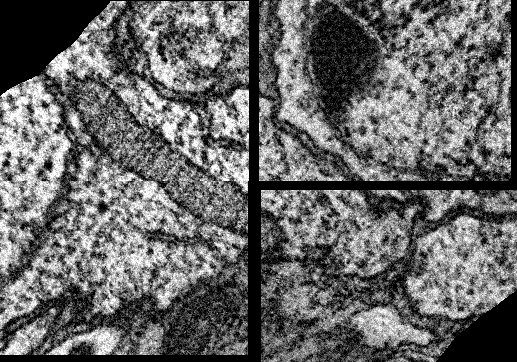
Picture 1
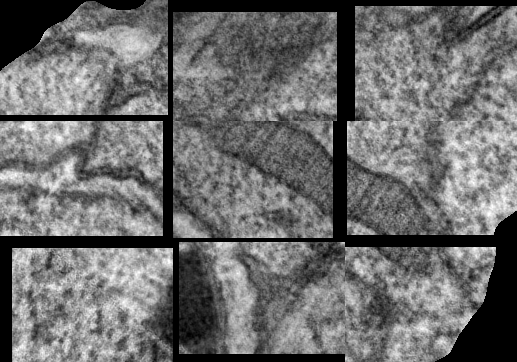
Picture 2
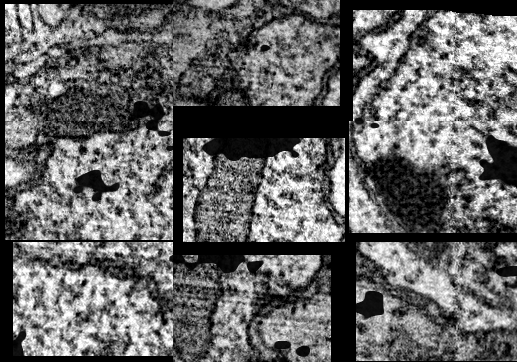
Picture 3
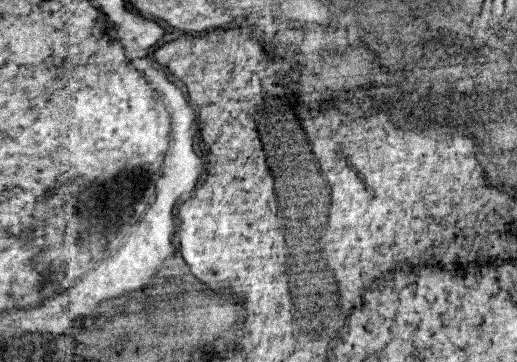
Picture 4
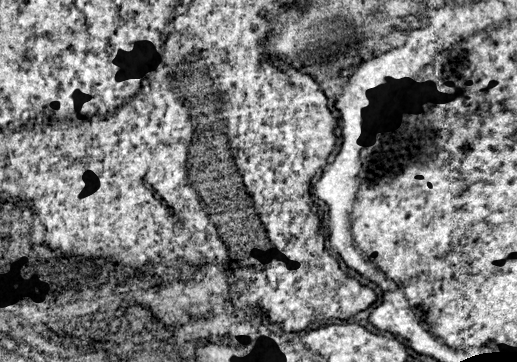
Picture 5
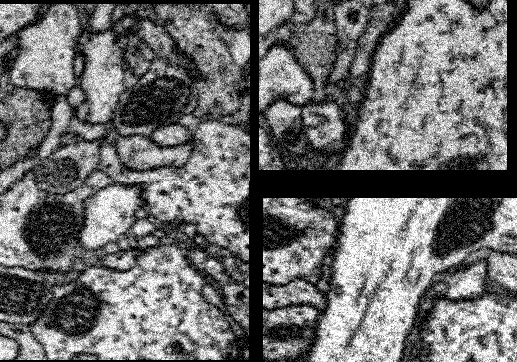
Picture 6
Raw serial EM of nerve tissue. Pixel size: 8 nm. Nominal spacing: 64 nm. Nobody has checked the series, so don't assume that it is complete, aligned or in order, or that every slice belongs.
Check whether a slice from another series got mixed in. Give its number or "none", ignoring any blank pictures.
6

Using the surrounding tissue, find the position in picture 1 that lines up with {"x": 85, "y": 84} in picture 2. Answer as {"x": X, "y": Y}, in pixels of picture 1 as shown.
{"x": 421, "y": 293}

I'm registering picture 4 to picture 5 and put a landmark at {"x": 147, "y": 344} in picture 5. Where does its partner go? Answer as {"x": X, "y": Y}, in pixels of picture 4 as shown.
{"x": 386, "y": 30}

